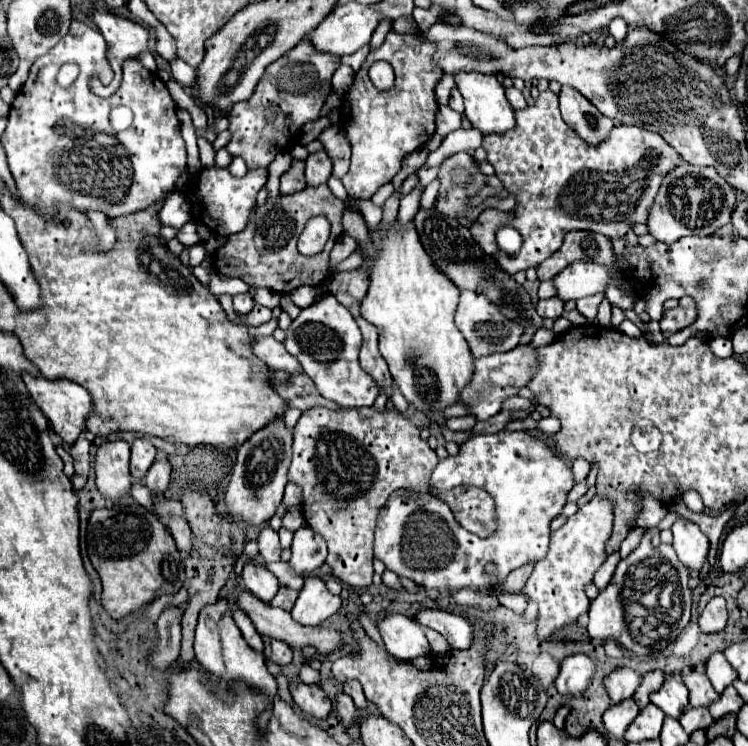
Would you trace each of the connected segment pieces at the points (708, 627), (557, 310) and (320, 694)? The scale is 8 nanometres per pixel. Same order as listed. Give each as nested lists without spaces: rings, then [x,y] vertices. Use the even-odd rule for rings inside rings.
[[[720,596],[712,598],[712,600],[706,604],[706,608],[704,608],[704,612],[700,614],[700,618],[698,618],[700,628],[702,628],[702,632],[706,632],[706,634],[718,634],[718,632],[722,632],[722,630],[726,628],[726,622],[728,622],[726,600],[720,598]]]
[[[548,298],[548,300],[540,300],[536,310],[542,318],[550,318],[550,320],[556,320],[562,316],[562,302],[558,302],[558,298]]]
[[[292,680],[290,692],[292,692],[292,698],[294,698],[296,706],[302,712],[306,712],[308,716],[324,720],[332,710],[332,702],[320,686],[308,686],[308,684],[302,684],[298,680]]]

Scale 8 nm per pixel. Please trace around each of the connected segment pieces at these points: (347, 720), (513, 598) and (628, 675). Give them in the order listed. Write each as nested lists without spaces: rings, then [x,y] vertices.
[[[338,694],[338,698],[336,698],[338,702],[336,702],[336,710],[338,710],[338,718],[340,718],[340,722],[344,724],[344,728],[348,730],[350,726],[354,726],[356,724],[356,714],[358,714],[358,710],[356,710],[356,706],[354,706],[354,702],[352,702],[352,698],[350,696],[346,696],[346,694]]]
[[[520,592],[520,594],[496,594],[496,598],[498,598],[498,602],[502,604],[502,606],[506,606],[506,608],[510,608],[512,612],[516,612],[516,614],[522,614],[524,610],[526,610],[526,596]]]
[[[618,668],[618,670],[614,670],[614,674],[610,674],[610,678],[606,678],[604,686],[606,686],[612,702],[618,704],[622,700],[632,698],[636,688],[640,686],[640,682],[642,682],[642,676],[636,674],[634,670]]]

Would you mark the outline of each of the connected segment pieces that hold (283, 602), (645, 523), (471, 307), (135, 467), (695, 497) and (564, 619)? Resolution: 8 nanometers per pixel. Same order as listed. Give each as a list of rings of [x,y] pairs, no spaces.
[[[280,588],[278,590],[278,594],[276,594],[276,598],[270,602],[270,606],[274,606],[274,608],[282,608],[282,610],[292,610],[292,606],[294,606],[294,602],[296,602],[296,596],[298,596],[298,592],[296,590],[290,590],[290,588]]]
[[[644,498],[642,500],[642,514],[638,514],[638,522],[634,522],[634,526],[640,528],[652,528],[658,526],[660,520],[666,516],[666,508],[662,508],[662,504],[658,504],[654,498]]]
[[[464,290],[460,294],[460,302],[458,302],[458,310],[456,310],[456,326],[462,332],[462,336],[466,338],[472,354],[478,356],[488,356],[492,352],[506,352],[518,346],[518,340],[522,336],[522,326],[514,326],[512,322],[506,322],[506,318],[502,318],[500,310],[496,306],[492,306],[486,298],[482,298],[482,294]]]
[[[138,438],[132,444],[132,458],[130,458],[130,472],[132,478],[138,482],[146,476],[146,472],[150,470],[150,466],[156,462],[156,454],[158,450],[144,438]]]
[[[696,491],[686,492],[686,494],[682,496],[682,500],[684,500],[684,504],[688,506],[688,510],[692,510],[692,512],[702,512],[704,510],[702,499]]]
[[[594,496],[592,502],[584,504],[576,514],[572,514],[560,530],[552,532],[548,554],[536,562],[532,576],[524,586],[528,600],[538,606],[536,634],[540,640],[548,640],[554,632],[574,624],[584,612],[588,612],[590,598],[584,590],[592,582],[594,572],[606,560],[604,544],[612,530],[612,518],[612,504]]]

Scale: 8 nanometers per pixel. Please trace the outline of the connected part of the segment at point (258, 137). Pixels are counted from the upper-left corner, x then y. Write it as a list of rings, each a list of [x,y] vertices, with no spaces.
[[[302,38],[292,50],[272,62],[254,88],[250,100],[236,102],[226,112],[230,122],[228,130],[232,134],[226,150],[232,158],[244,158],[248,170],[254,170],[268,168],[278,154],[292,150],[302,138],[302,126],[320,118],[324,102],[332,92],[330,78],[338,64],[340,56],[316,50],[308,38]]]

